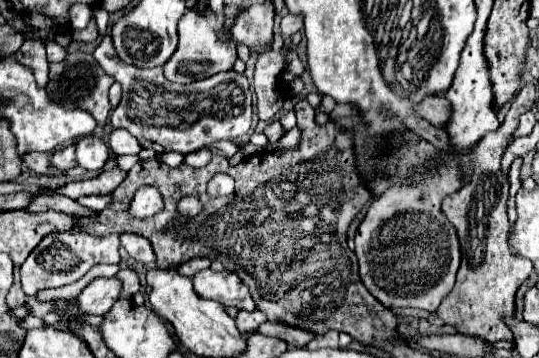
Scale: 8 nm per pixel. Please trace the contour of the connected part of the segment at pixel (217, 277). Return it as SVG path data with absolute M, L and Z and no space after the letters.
M211 269L201 271L193 277L193 285L195 293L203 299L213 299L225 307L231 305L245 311L255 309L255 301L251 299L247 285L233 271L221 271L221 273L215 273Z

